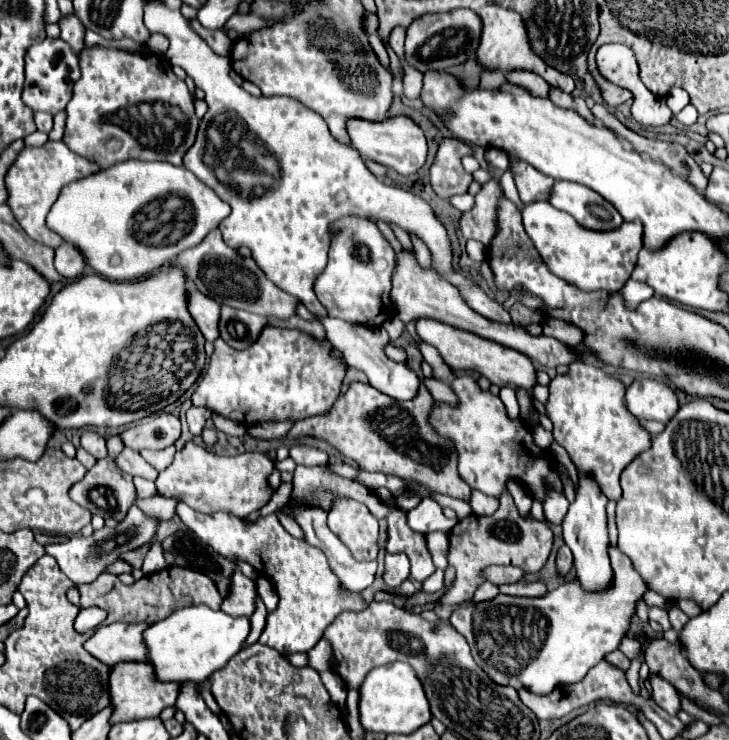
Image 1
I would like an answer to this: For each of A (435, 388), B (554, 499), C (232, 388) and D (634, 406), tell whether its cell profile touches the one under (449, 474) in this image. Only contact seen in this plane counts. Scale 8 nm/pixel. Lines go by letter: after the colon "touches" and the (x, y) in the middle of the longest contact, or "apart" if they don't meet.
A: touches (428, 391)
B: apart
C: touches (320, 413)
D: apart

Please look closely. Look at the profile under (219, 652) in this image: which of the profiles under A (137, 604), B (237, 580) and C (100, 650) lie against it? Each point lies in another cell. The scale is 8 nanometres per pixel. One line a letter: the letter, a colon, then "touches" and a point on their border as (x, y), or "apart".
A: touches (184, 607)
B: touches (234, 615)
C: touches (145, 641)

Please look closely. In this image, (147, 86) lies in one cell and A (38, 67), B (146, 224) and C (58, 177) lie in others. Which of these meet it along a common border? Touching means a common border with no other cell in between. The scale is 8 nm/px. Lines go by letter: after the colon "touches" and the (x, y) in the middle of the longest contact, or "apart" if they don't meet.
A: touches (75, 82)
B: touches (143, 160)
C: touches (81, 155)

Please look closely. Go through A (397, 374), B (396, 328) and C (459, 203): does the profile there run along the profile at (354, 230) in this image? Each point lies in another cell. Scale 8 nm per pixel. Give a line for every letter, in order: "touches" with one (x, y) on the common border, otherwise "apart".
A: touches (354, 323)
B: touches (387, 319)
C: apart

